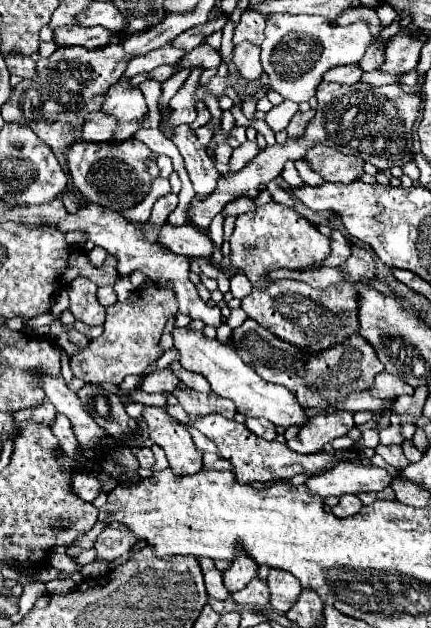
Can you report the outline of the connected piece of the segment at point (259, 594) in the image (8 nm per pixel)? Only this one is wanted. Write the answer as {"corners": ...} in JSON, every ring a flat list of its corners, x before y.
{"corners":[[254,578,254,580,244,588,244,590,234,592,232,598,234,598,238,604,244,604,244,606,250,606,250,608,264,610,264,608,268,606,270,592,268,592,268,586,266,586,264,580]]}

